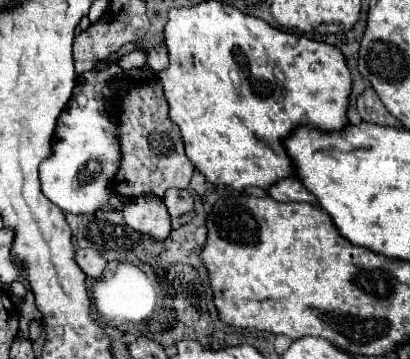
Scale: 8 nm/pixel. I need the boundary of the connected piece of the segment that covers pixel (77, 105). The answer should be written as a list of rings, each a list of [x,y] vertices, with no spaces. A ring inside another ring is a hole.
[[[113,64],[105,72],[91,70],[91,72],[81,74],[79,82],[73,90],[73,96],[67,104],[65,114],[61,114],[57,120],[55,144],[51,148],[49,158],[45,158],[39,166],[39,178],[41,178],[43,194],[55,206],[59,206],[63,212],[93,214],[95,210],[109,208],[111,182],[113,182],[113,174],[117,172],[117,166],[119,166],[119,146],[117,146],[117,120],[111,118],[105,104],[115,94],[115,90],[121,86],[121,80],[127,82],[129,78],[147,80],[147,78],[153,78],[153,74],[145,76],[141,70],[123,72],[117,64]],[[91,160],[97,160],[101,164],[101,172],[91,182],[81,184],[77,174]]]

